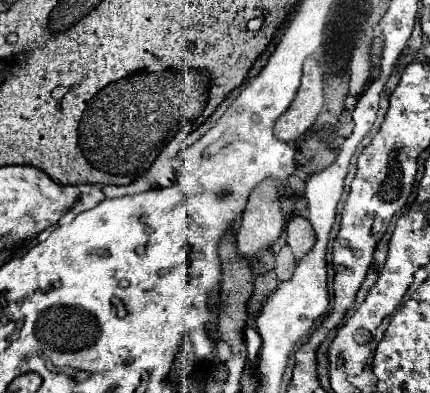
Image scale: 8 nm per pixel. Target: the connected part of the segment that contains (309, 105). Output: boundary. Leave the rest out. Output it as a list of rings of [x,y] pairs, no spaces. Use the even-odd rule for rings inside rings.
[[[308,57],[304,63],[302,85],[296,93],[292,105],[276,119],[274,135],[282,141],[296,141],[310,125],[316,121],[318,113],[322,111],[324,97],[322,97],[324,81],[320,65],[314,57]]]

